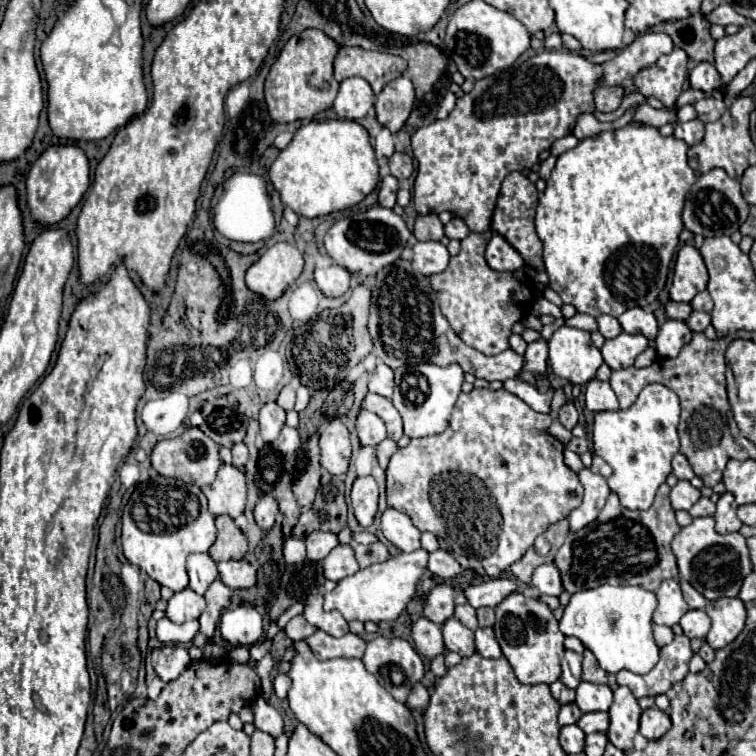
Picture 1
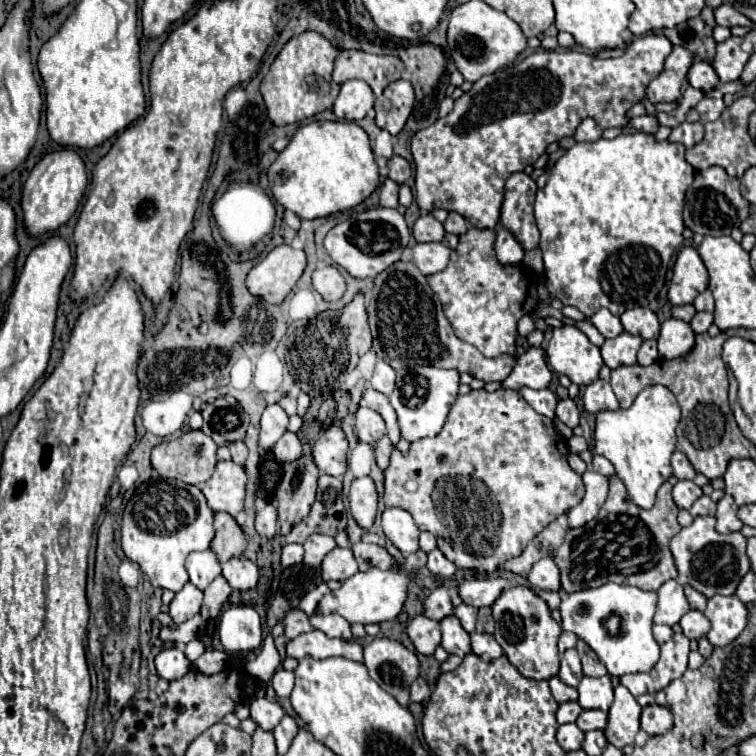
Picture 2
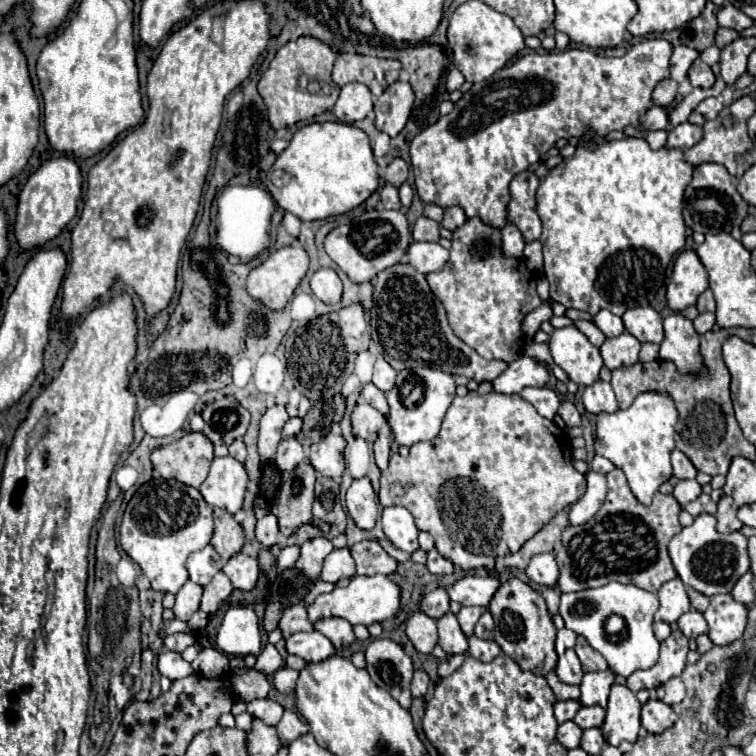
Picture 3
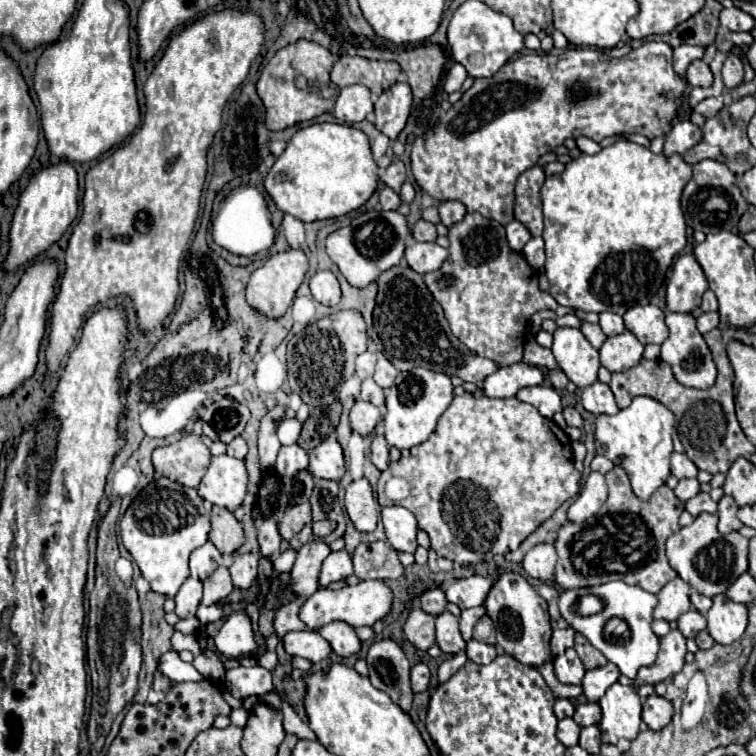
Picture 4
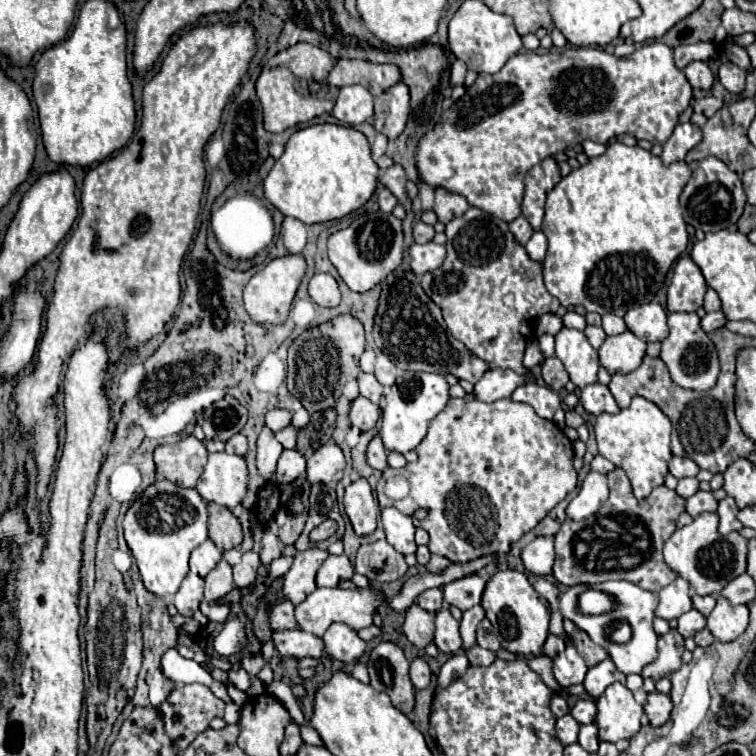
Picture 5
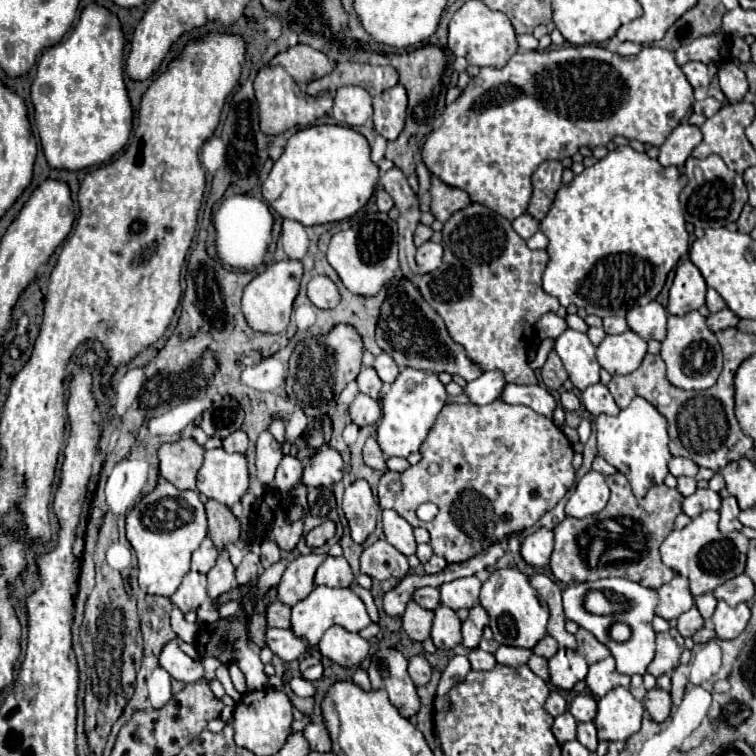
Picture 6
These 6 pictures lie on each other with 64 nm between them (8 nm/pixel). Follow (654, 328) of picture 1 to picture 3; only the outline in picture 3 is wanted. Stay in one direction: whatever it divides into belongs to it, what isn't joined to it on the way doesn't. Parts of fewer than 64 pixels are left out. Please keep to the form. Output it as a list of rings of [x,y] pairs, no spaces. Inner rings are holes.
[[[638,306],[632,310],[626,310],[624,316],[626,330],[636,336],[640,342],[656,342],[660,344],[664,340],[664,328],[660,314],[650,306]]]

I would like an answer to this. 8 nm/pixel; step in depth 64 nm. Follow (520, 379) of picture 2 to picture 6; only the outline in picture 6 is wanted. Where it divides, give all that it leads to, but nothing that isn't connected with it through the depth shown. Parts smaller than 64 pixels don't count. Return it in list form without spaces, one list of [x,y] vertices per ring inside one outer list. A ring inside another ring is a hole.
[[[482,372],[480,378],[468,382],[468,386],[464,388],[464,394],[470,398],[470,402],[474,404],[490,404],[496,398],[500,398],[500,392],[504,390],[504,384],[508,384],[504,380],[502,372]]]

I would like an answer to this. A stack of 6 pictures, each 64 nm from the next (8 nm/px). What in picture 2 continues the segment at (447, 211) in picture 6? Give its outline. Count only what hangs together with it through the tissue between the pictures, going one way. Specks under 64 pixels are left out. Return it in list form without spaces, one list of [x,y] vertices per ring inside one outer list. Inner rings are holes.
[[[450,212],[448,220],[444,222],[444,230],[446,230],[448,234],[462,236],[462,234],[468,230],[468,228],[466,228],[466,220],[464,220],[460,214],[456,214],[456,212]]]

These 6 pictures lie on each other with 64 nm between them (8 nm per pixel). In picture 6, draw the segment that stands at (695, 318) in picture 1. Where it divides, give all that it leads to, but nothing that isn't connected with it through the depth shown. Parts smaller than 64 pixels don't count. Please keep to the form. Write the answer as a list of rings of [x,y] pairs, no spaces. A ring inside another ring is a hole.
[[[724,308],[724,310],[716,312],[716,314],[710,314],[706,320],[708,320],[708,328],[712,328],[714,332],[724,330],[724,328],[732,328],[732,326],[738,324],[738,318],[728,308]]]

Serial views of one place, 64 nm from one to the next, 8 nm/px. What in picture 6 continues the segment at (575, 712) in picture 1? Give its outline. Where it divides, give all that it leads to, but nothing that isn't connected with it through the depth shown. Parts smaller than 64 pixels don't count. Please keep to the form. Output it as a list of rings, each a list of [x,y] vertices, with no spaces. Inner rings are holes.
[[[550,692],[546,700],[546,710],[550,716],[560,716],[566,712],[566,700],[558,692]]]

